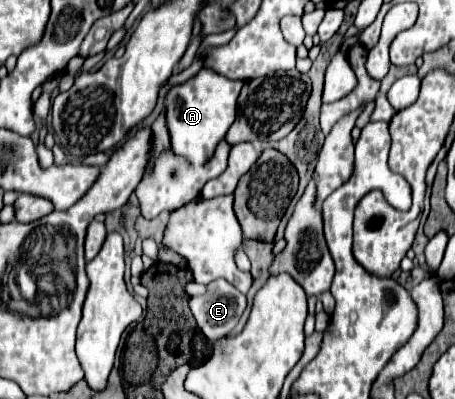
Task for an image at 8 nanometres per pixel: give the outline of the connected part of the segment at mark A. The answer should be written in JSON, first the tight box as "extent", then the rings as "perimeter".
{"extent":[165,67,243,165],"perimeter":[[[203,67],[193,79],[167,93],[165,97],[167,125],[175,155],[181,155],[187,163],[193,165],[205,165],[213,157],[217,143],[225,139],[231,123],[235,121],[237,97],[241,93],[241,87],[243,87],[241,79],[231,81],[215,73],[213,69]]]}

